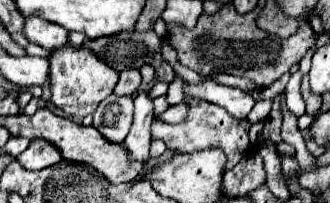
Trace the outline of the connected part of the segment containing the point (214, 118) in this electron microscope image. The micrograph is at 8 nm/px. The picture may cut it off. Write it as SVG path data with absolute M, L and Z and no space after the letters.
M188 99L188 105L190 105L190 111L184 123L170 125L160 119L154 119L152 139L162 139L166 147L176 149L176 151L202 151L202 149L218 147L228 157L226 169L232 169L248 151L253 150L254 147L248 141L248 129L250 129L248 119L234 119L226 109L212 105L208 101L202 101L202 99Z

